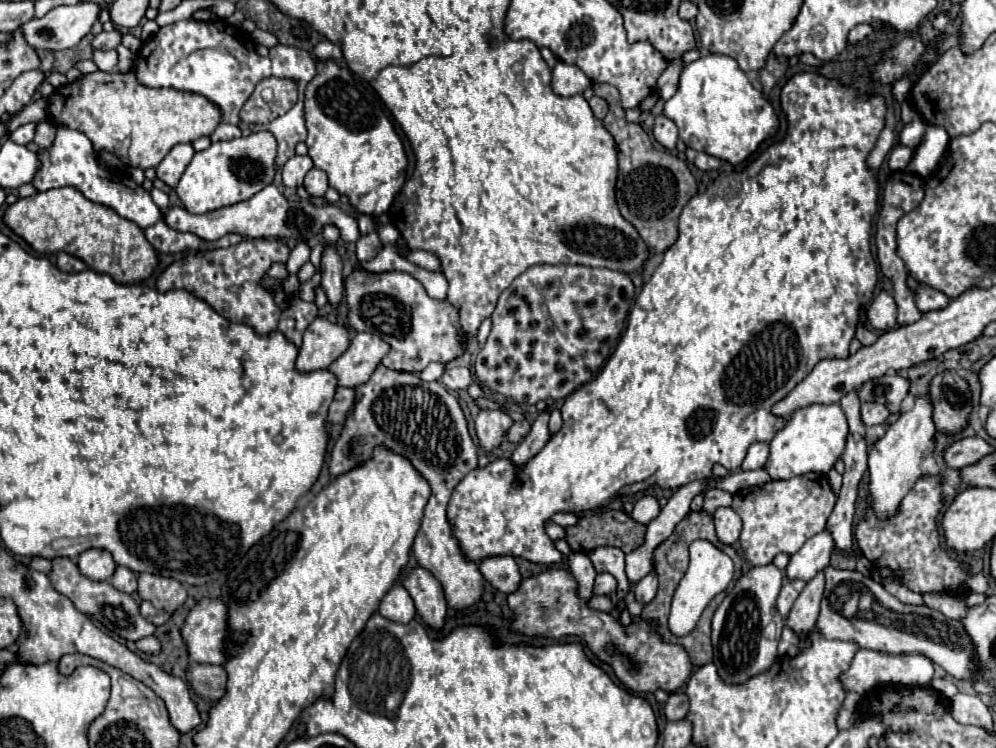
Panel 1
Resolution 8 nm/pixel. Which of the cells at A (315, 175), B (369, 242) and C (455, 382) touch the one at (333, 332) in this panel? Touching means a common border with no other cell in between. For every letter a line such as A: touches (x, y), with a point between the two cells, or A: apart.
A: apart
B: apart
C: apart

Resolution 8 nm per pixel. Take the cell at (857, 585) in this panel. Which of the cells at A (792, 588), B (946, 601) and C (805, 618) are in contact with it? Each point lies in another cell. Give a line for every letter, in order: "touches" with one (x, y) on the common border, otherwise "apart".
A: apart
B: touches (941, 613)
C: touches (820, 600)

